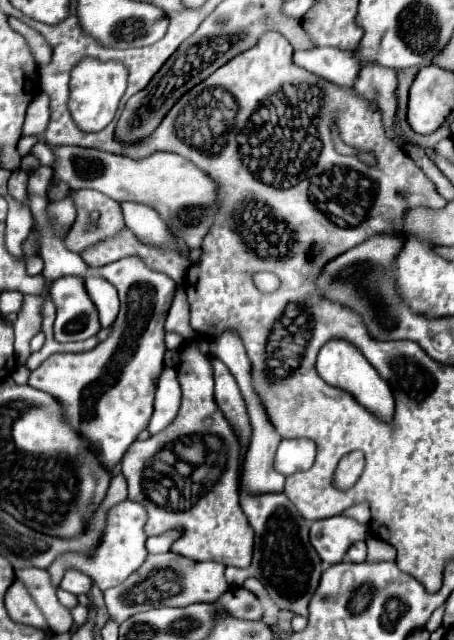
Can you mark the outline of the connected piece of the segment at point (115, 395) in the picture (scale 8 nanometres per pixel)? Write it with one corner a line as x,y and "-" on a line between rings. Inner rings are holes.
136,256
102,266
98,270
98,274
102,278
106,278
110,284
114,284
120,294
122,306
120,306
120,314
118,314
116,322
112,324
114,332
110,334
110,338
106,338
104,342
100,342
96,348
92,348
88,352
52,354
46,362
42,362
40,368
36,368
30,374
28,384
32,388
40,388
40,390
56,396
62,402
64,414
68,416
68,422
72,424
72,428
80,430
80,434
86,440
90,440
90,444
94,446
94,450
100,456
100,460
104,462
104,466
108,470
112,470
120,462
120,458
124,456
128,446
136,440
136,436
148,428
150,416
154,412
154,408
152,408
154,392
156,392
156,384
158,384
158,378
164,368
164,354
166,354
164,322
166,322
168,308
170,308
174,292
176,292
176,282
172,278
168,278
166,274
150,270

